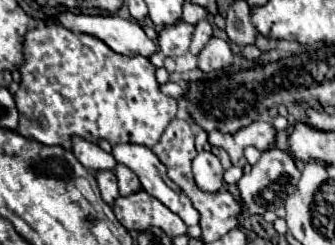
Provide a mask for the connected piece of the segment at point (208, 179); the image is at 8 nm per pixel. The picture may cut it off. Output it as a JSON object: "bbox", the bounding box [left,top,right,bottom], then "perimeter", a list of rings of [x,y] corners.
{"bbox":[193,152,223,192],"perimeter":[[[199,152],[193,160],[193,178],[199,190],[219,192],[223,188],[223,168],[219,158],[211,152]]]}

